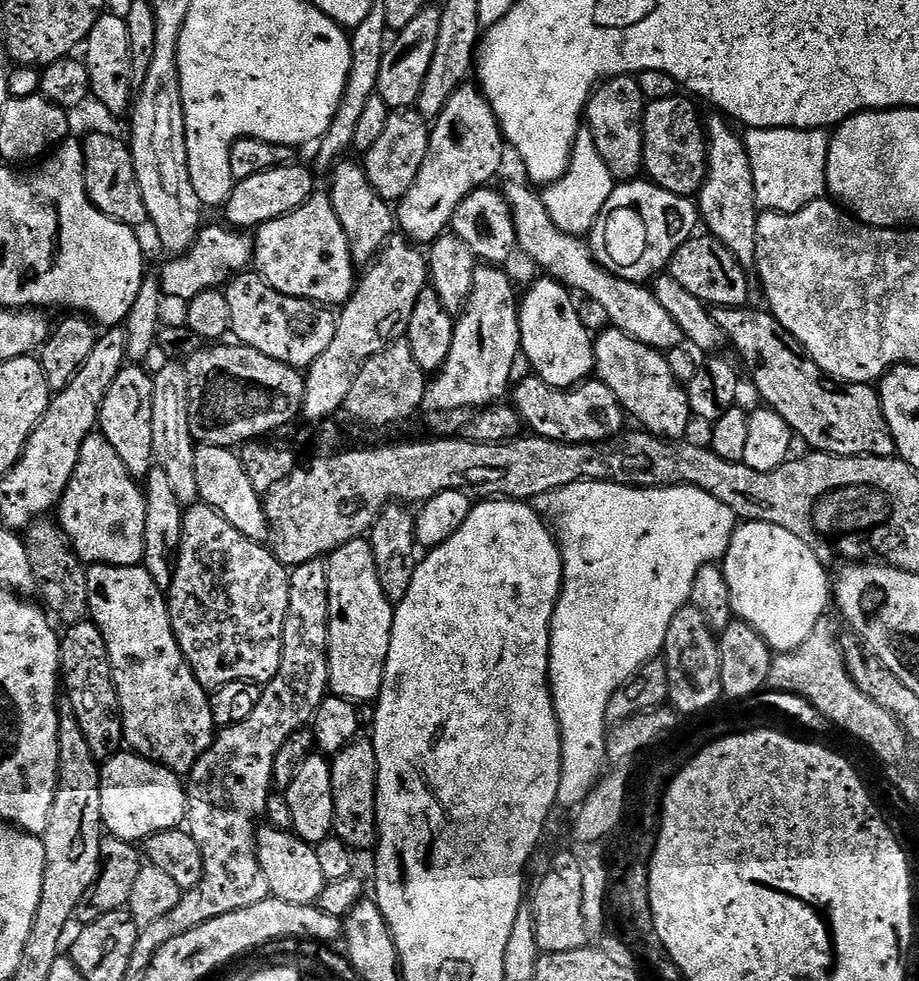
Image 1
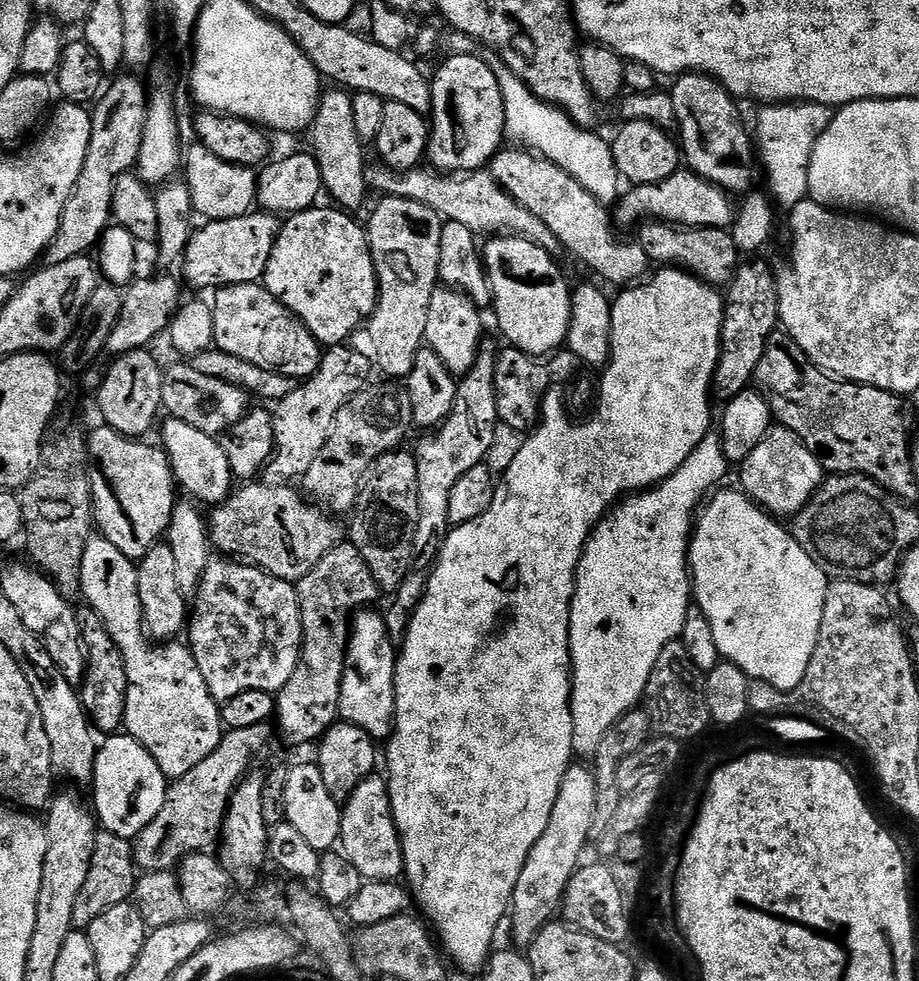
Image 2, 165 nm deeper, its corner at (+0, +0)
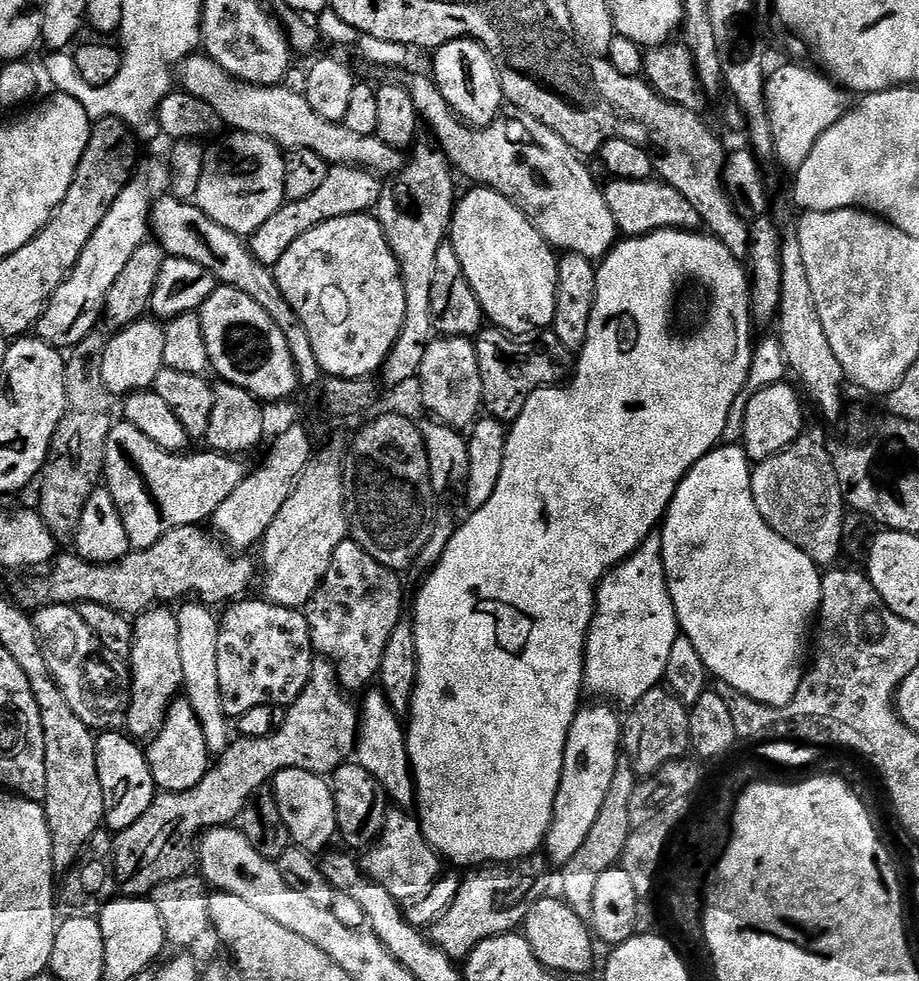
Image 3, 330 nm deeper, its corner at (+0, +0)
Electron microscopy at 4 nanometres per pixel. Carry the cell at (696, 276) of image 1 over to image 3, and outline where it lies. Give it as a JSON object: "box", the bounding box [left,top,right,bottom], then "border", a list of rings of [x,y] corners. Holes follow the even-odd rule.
{"box":[603,179,701,238],"border":[[[609,179],[603,185],[606,206],[610,206],[610,214],[614,214],[614,222],[619,235],[624,238],[651,236],[667,228],[676,228],[679,232],[692,234],[701,227],[698,210],[679,190],[674,190],[664,180],[617,180]]]}

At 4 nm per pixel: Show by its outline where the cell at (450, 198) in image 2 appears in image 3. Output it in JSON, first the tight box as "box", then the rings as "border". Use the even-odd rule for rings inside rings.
{"box":[178,54,406,178],"border":[[[193,54],[181,62],[178,66],[178,84],[194,98],[202,98],[202,102],[214,106],[218,118],[222,118],[232,132],[258,134],[273,140],[281,150],[314,150],[314,154],[330,166],[341,164],[364,168],[381,178],[395,178],[405,166],[406,156],[401,149],[386,146],[386,142],[375,135],[346,130],[342,122],[335,124],[330,122],[330,118],[322,118],[322,114],[314,111],[314,106],[310,106],[303,93],[294,93],[285,86],[247,84],[222,70],[222,66],[206,54]]]}

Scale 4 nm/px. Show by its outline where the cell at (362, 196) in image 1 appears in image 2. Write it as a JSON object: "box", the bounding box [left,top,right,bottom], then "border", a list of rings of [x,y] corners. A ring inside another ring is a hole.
{"box":[310,87,370,214],"border":[[[333,87],[333,92],[325,91],[320,98],[316,117],[312,120],[310,135],[312,135],[311,151],[314,153],[322,182],[323,191],[333,196],[335,203],[343,211],[356,214],[364,204],[364,199],[370,196],[368,186],[369,165],[364,164],[366,146],[358,138],[357,125],[354,122],[353,93],[343,87]]]}

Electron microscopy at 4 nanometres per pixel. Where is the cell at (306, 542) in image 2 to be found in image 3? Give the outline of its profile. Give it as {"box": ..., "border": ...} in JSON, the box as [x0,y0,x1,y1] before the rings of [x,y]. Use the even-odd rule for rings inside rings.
{"box":[14,524,258,618],"border":[[[195,524],[175,528],[158,538],[154,546],[137,548],[113,564],[95,564],[68,550],[43,574],[28,574],[25,580],[18,581],[14,599],[25,610],[48,608],[51,604],[79,606],[94,602],[110,606],[110,610],[129,618],[138,617],[161,602],[180,602],[188,597],[209,606],[227,605],[247,593],[244,591],[251,586],[252,579],[255,576],[257,579],[258,564],[248,557],[251,555],[233,554],[211,531],[204,530]]]}

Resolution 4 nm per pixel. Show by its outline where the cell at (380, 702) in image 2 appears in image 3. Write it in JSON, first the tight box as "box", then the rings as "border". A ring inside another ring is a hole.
{"box":[355,690,416,810],"border":[[[368,690],[363,693],[364,705],[359,705],[360,733],[356,735],[355,763],[361,764],[369,774],[378,778],[378,786],[387,794],[397,809],[408,810],[416,802],[416,779],[412,777],[410,763],[410,740],[401,713],[393,710],[384,693]]]}

